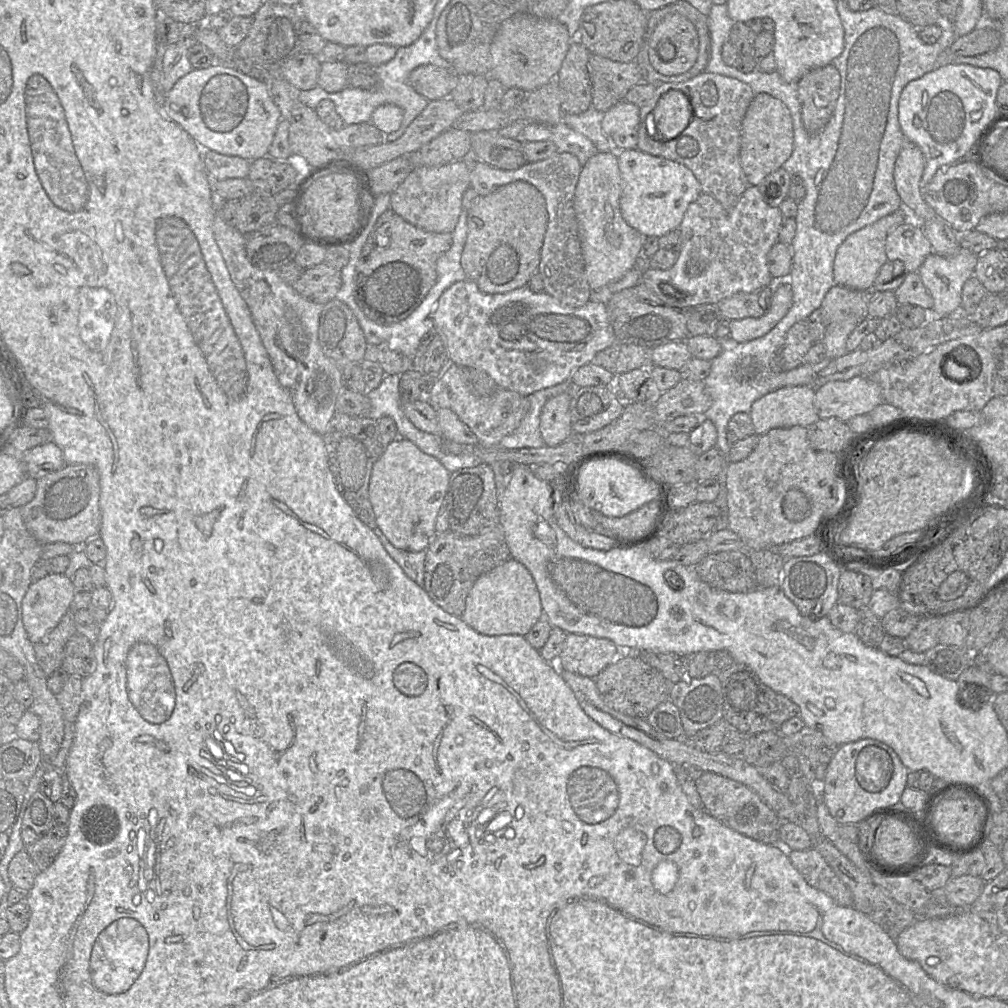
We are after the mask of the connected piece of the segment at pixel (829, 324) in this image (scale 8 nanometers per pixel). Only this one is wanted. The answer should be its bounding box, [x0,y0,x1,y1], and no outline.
[820,284,868,359]

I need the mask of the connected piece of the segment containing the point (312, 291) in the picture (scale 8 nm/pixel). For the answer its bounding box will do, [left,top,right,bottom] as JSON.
[291,263,341,306]

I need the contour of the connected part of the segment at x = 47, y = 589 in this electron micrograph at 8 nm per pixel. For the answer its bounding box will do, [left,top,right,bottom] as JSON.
[22,573,75,644]

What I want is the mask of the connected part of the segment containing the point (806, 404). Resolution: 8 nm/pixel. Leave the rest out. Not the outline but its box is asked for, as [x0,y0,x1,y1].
[749,386,820,436]

